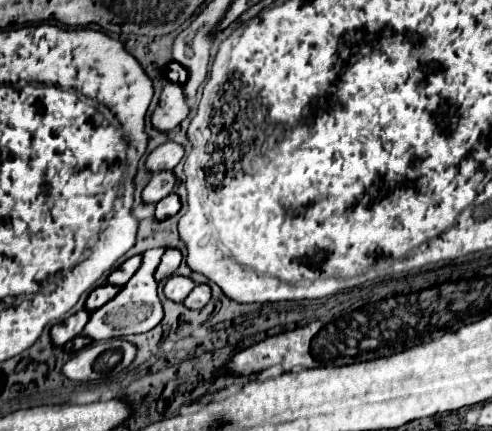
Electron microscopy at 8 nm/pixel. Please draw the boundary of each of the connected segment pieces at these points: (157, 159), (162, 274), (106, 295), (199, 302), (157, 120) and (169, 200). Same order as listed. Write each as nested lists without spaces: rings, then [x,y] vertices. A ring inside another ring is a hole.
[[[166,141],[164,145],[160,145],[158,149],[154,149],[146,161],[148,171],[164,171],[164,169],[174,169],[180,159],[184,157],[184,147],[174,143],[174,141]]]
[[[168,249],[168,251],[164,253],[160,265],[158,265],[156,279],[162,281],[162,279],[174,275],[174,271],[176,271],[178,265],[180,265],[180,261],[182,261],[182,251],[180,251],[180,249]]]
[[[104,285],[104,287],[94,289],[94,291],[88,295],[88,299],[86,299],[86,309],[88,309],[88,311],[100,309],[100,307],[102,307],[104,303],[108,303],[114,295],[118,295],[118,291],[120,291],[120,287],[114,287],[114,285]]]
[[[206,283],[196,285],[196,287],[190,291],[190,295],[184,299],[184,305],[186,305],[188,309],[202,309],[202,307],[210,301],[210,295],[212,295],[210,285],[206,285]]]
[[[168,81],[164,85],[164,89],[162,89],[160,103],[154,109],[154,113],[152,113],[154,127],[160,129],[160,131],[170,131],[182,119],[186,119],[188,113],[190,113],[190,105],[186,101],[186,95],[184,95],[182,85]]]
[[[170,193],[168,197],[164,197],[162,201],[156,203],[156,219],[162,221],[162,219],[168,219],[172,215],[176,215],[180,211],[180,197],[176,193]]]

